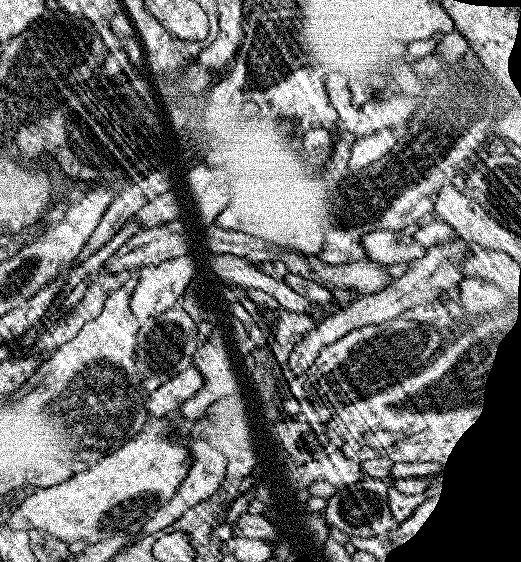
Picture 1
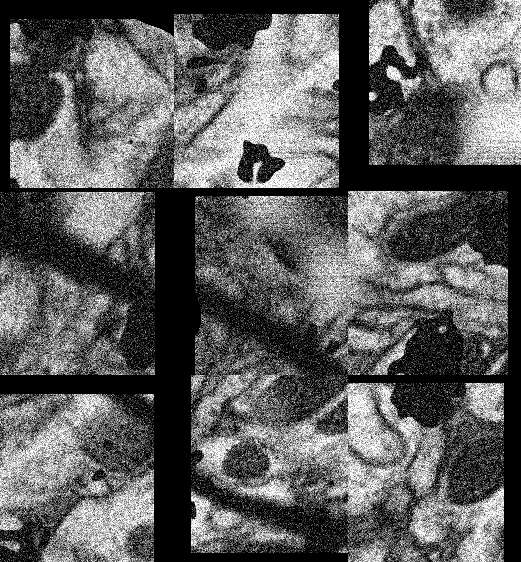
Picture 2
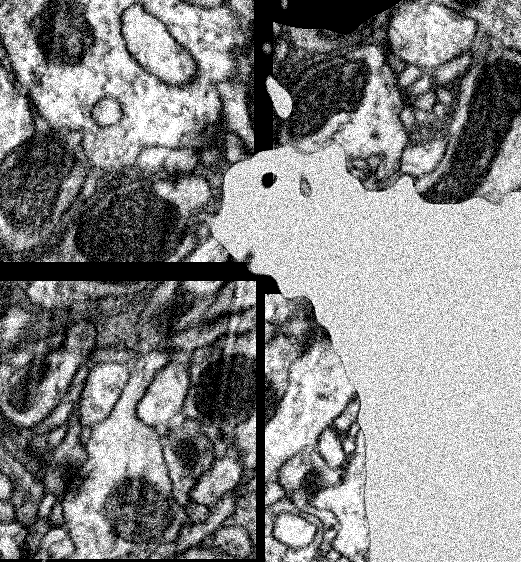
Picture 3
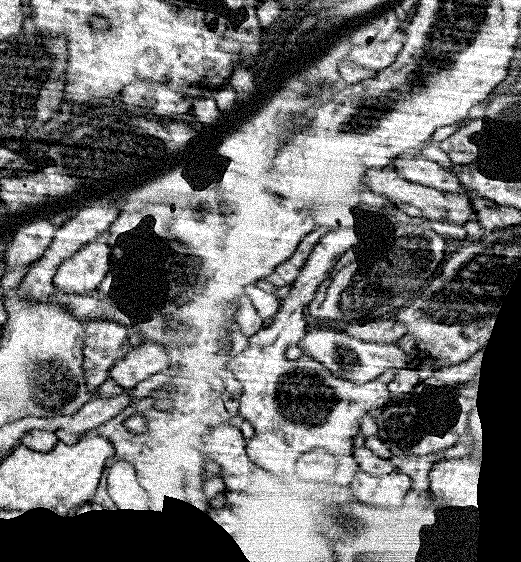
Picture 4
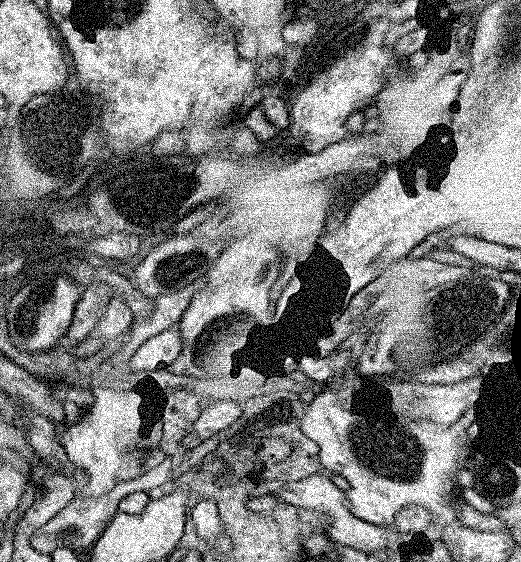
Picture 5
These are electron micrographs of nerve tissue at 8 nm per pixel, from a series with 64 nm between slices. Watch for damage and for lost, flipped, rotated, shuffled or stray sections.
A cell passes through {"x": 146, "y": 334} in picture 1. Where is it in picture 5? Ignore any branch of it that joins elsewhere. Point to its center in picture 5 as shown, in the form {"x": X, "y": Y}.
{"x": 181, "y": 409}

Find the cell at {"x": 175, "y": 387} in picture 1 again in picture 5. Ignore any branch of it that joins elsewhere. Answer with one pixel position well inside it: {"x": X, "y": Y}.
{"x": 221, "y": 415}

